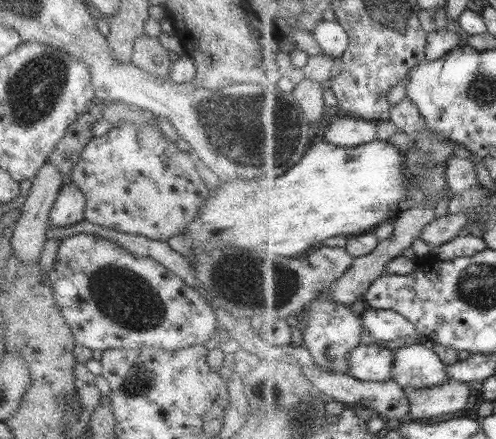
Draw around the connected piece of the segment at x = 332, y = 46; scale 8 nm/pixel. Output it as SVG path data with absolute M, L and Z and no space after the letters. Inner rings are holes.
M337 19L322 20L312 35L322 51L333 57L342 57L350 45L349 33Z

